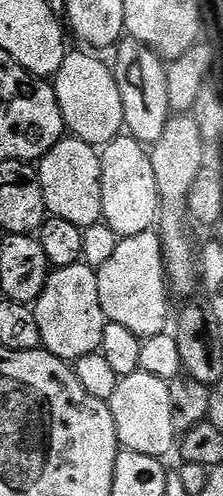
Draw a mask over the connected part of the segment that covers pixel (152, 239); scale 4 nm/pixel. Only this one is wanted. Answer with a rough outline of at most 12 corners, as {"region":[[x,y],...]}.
{"region":[[157,231],[97,269],[109,323],[143,338],[172,320]]}

